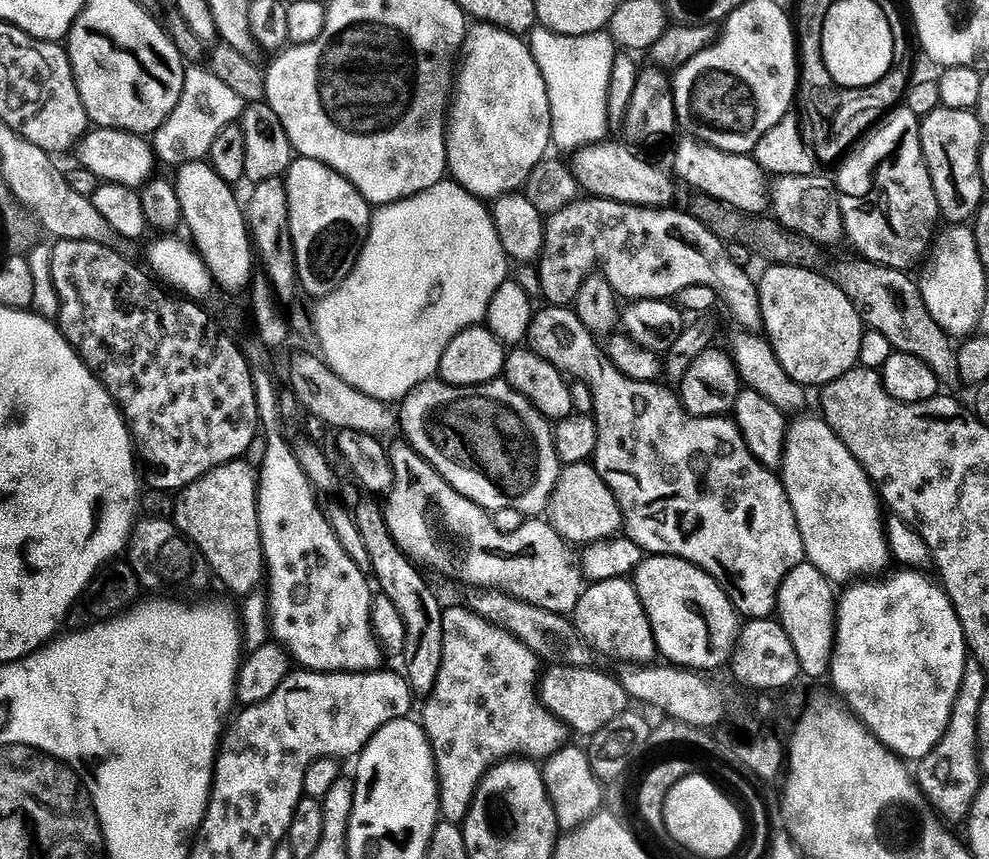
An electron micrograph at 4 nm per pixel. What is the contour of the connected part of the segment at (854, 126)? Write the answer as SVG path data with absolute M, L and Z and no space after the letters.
M821 67L818 74L820 89L816 92L811 74L804 71L799 73L798 104L799 107L804 107L803 115L810 129L810 139L816 151L817 161L821 165L835 165L841 158L847 157L893 111L894 104L888 100L880 104L864 104L878 91L875 84L847 88L834 80L834 74L830 74L830 70Z

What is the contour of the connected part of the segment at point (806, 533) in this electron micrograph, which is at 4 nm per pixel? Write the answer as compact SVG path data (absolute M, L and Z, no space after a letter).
M801 415L791 421L788 439L784 441L782 479L790 506L802 534L807 563L821 572L833 585L847 585L861 578L872 578L890 564L890 549L886 535L886 516L880 513L882 500L873 481L850 450L834 434L834 430L819 415Z

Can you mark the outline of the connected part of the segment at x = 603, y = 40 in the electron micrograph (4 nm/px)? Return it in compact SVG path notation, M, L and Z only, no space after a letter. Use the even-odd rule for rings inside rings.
M537 26L530 33L530 47L550 94L552 119L580 142L600 142L608 132L609 88L612 67L618 55L607 31L589 36L560 36L549 28Z

